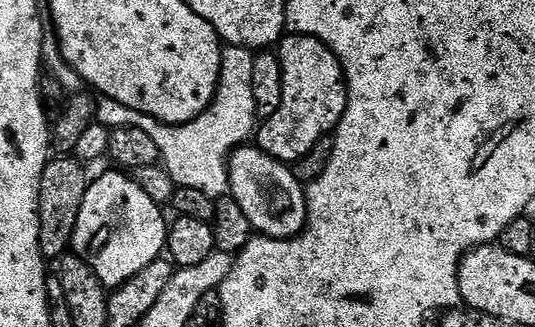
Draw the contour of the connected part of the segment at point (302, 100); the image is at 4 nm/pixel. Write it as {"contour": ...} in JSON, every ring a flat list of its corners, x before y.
{"contour":[[286,35,279,45,279,55,283,66,283,102,279,102,279,110,260,125,255,144,268,155,292,166,319,138,336,129,345,113,349,90,345,87,341,59,313,36]]}

